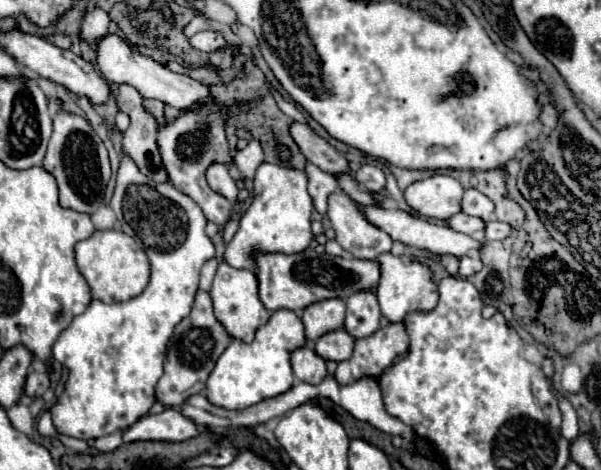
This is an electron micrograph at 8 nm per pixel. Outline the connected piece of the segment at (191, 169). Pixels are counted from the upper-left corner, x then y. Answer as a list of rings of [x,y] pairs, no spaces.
[[[217,102],[213,106],[199,104],[197,108],[183,110],[175,120],[167,120],[159,124],[157,146],[161,148],[161,160],[165,164],[165,170],[169,172],[169,182],[179,192],[187,194],[195,204],[199,204],[207,220],[215,222],[217,226],[223,226],[231,214],[233,202],[213,192],[205,180],[205,168],[209,168],[209,164],[225,164],[227,168],[235,166],[225,134],[223,106]]]

